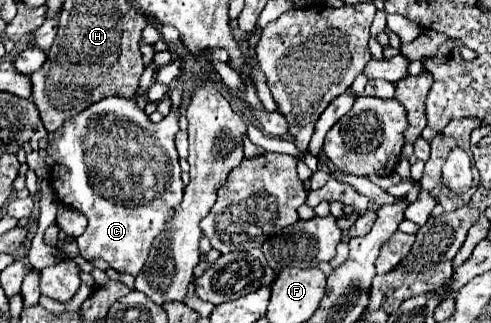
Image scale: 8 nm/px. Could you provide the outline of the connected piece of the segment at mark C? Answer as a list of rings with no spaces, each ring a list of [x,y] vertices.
[[[103,98],[97,104],[91,104],[77,116],[65,120],[65,124],[49,134],[47,154],[53,158],[51,180],[57,192],[57,198],[81,214],[87,216],[89,226],[83,236],[77,238],[81,256],[85,260],[103,258],[117,272],[127,272],[137,276],[149,256],[153,238],[163,232],[165,222],[173,216],[175,206],[183,198],[181,166],[177,150],[173,144],[175,134],[179,132],[181,106],[171,108],[171,112],[159,122],[153,124],[149,116],[129,98]]]

